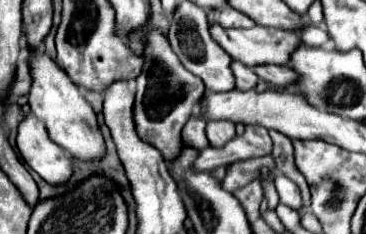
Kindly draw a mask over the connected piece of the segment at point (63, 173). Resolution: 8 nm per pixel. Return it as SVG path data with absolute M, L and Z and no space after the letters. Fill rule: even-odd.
M27 114L19 124L17 148L23 160L49 184L65 184L71 178L71 156L57 146L43 124L43 120Z

